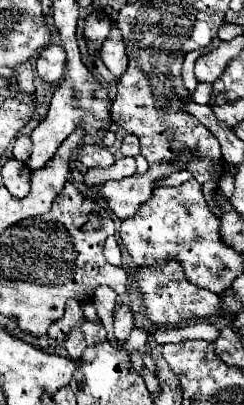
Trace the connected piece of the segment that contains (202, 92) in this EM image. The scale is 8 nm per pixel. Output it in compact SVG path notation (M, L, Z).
M198 84L196 92L192 94L192 100L196 104L210 104L212 98L212 84Z

